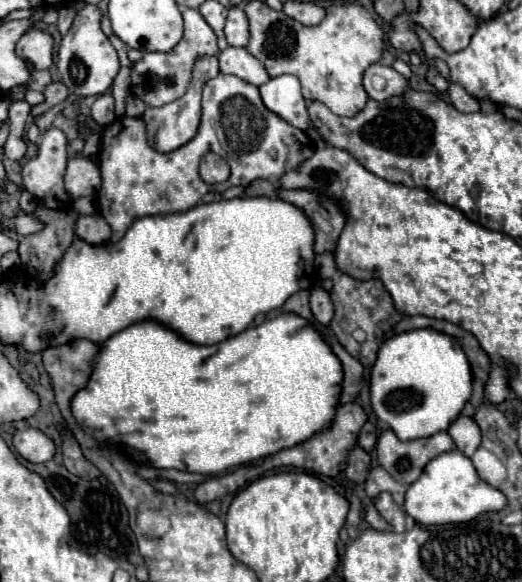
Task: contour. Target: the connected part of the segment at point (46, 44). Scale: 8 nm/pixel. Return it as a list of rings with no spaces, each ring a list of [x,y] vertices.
[[[29,28],[17,42],[17,56],[31,62],[31,72],[45,70],[53,62],[53,38],[37,28]]]

